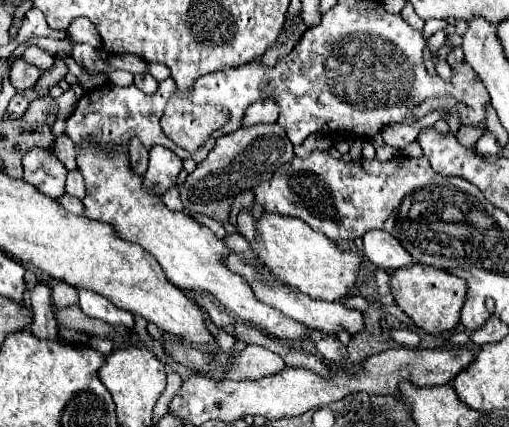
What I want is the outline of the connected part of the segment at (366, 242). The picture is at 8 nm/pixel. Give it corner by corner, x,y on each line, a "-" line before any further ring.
369,230
363,236
363,246
365,246
365,256
379,268
393,270
413,264
411,254
407,254
405,248
399,244
399,240
395,240
395,236
391,236
389,232

